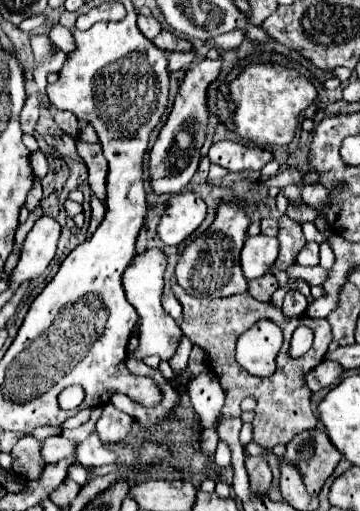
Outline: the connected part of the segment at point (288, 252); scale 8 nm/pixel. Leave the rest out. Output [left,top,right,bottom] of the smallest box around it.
[275,216,305,268]

